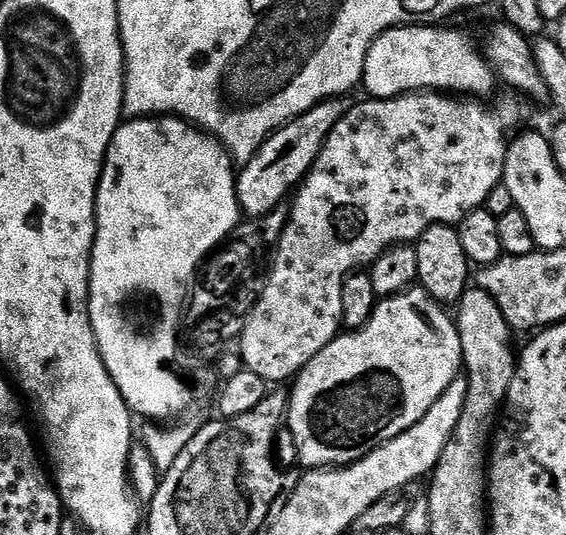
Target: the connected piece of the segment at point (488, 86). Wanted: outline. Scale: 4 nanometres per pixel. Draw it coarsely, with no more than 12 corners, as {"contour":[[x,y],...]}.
{"contour":[[444,25],[372,42],[363,90],[484,97],[498,87],[483,50]]}

